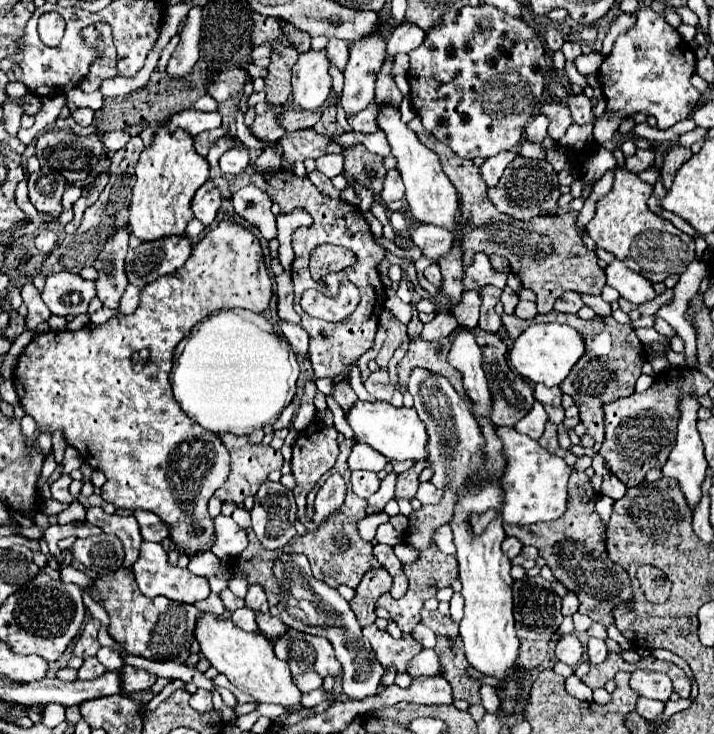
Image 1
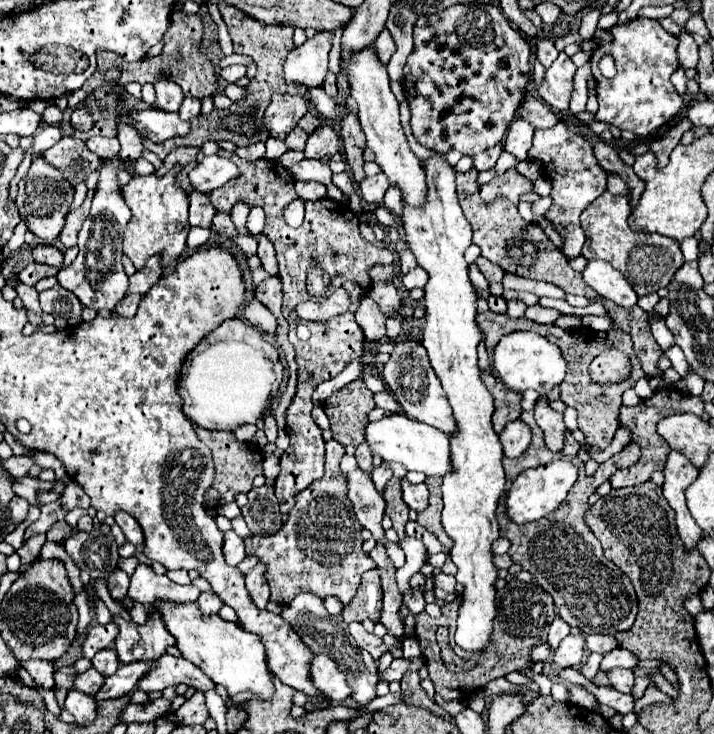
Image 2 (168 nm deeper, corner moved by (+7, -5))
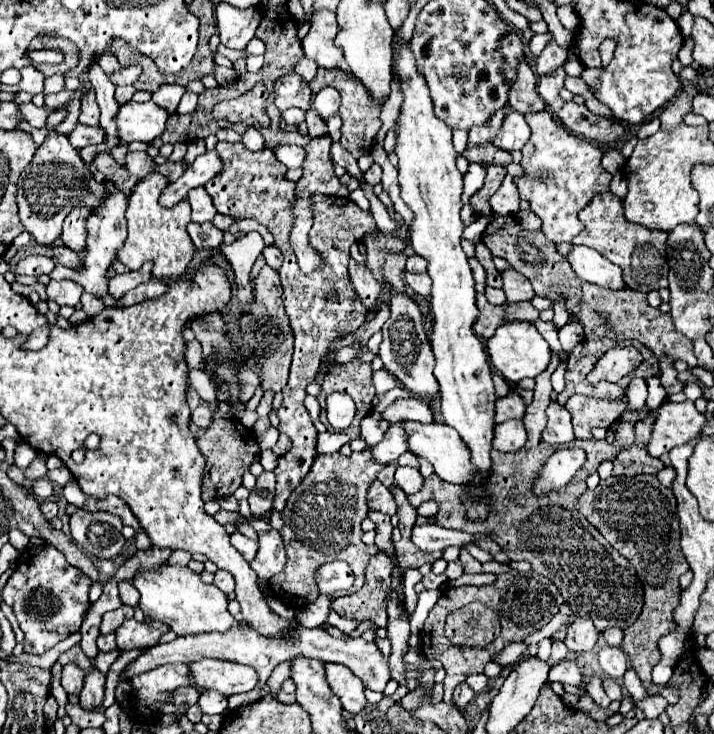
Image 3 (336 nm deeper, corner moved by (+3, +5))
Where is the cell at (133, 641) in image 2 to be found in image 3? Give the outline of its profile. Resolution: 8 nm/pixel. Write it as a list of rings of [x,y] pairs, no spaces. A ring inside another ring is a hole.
[[[130,618],[116,630],[116,644],[120,650],[144,650],[156,646],[168,630],[162,622],[136,622]]]

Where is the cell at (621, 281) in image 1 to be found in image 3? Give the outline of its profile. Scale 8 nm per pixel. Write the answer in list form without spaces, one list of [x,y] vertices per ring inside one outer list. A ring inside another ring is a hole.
[[[574,246],[568,260],[574,272],[586,282],[592,282],[610,290],[626,288],[620,266],[608,262],[602,254],[598,254],[596,250],[590,250],[588,246]]]

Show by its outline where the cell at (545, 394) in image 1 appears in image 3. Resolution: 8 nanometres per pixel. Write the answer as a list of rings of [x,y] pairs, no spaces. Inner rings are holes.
[[[552,402],[546,410],[548,416],[548,424],[544,428],[544,440],[548,444],[568,444],[572,442],[574,436],[574,428],[572,428],[572,416],[568,414],[568,410],[564,406],[560,406],[558,402]]]

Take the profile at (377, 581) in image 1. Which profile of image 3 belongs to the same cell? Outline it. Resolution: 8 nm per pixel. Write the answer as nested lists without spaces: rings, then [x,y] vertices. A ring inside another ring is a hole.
[[[376,554],[370,558],[366,566],[366,582],[360,592],[336,598],[332,602],[332,610],[340,616],[354,620],[374,620],[376,626],[386,626],[386,600],[392,578],[392,560],[386,554]]]

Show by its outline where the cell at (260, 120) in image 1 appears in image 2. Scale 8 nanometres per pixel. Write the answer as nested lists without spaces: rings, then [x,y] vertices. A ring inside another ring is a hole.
[[[276,94],[264,114],[264,122],[272,138],[284,140],[286,134],[298,124],[298,120],[308,112],[308,102],[302,96]]]

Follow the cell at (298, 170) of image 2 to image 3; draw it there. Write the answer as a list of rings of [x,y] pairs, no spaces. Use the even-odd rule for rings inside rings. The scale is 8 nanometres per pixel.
[[[278,146],[272,150],[280,162],[284,162],[288,168],[302,168],[306,152],[300,146]]]

